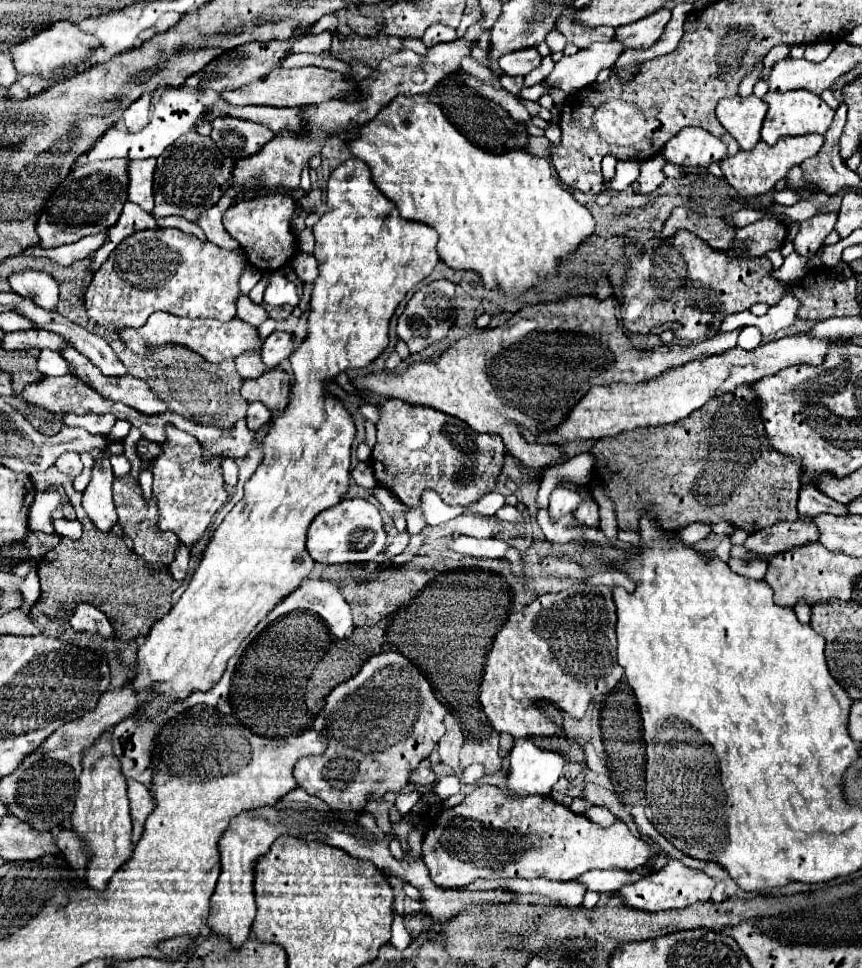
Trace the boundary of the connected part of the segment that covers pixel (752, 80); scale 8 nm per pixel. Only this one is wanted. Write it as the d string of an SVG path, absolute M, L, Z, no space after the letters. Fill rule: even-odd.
M759 61L755 65L753 71L749 75L744 77L744 79L741 81L738 89L738 94L741 97L747 97L753 94L754 85L759 80L758 76L759 73L762 71L762 69L763 69L763 62Z

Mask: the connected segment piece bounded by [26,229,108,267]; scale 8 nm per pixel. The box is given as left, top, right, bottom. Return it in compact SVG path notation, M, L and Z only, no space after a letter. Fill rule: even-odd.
M104 229L104 231L96 233L96 235L88 235L88 237L80 239L80 241L76 241L76 243L62 245L62 247L58 247L58 249L50 249L50 251L40 249L40 247L30 247L30 249L26 251L26 255L46 257L46 259L50 259L50 261L54 261L54 263L58 263L58 265L68 267L68 265L72 265L72 263L76 263L76 261L82 261L82 259L94 255L94 253L104 245L106 235L108 235L108 229Z

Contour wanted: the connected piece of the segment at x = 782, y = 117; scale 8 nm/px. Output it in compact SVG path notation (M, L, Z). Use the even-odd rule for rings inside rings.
M768 91L762 99L768 103L768 113L762 125L762 141L766 141L768 145L774 145L784 135L810 135L810 133L824 135L834 119L834 111L818 95L810 91L788 91L788 93Z

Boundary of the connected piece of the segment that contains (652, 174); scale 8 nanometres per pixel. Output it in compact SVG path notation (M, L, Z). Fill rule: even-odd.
M654 155L654 159L646 159L640 163L640 193L652 193L654 189L658 189L662 185L662 181L666 179L662 167L668 161L662 155Z

